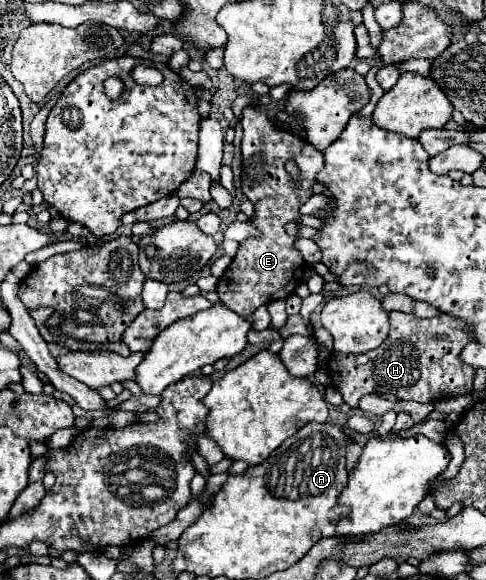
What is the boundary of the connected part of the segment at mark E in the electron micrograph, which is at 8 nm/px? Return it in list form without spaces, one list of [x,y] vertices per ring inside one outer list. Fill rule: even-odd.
[[[255,106],[243,108],[243,178],[241,190],[255,204],[257,216],[253,222],[261,230],[261,238],[249,238],[241,242],[237,256],[231,266],[223,272],[217,294],[219,300],[237,312],[239,316],[253,314],[259,306],[269,304],[279,298],[287,298],[295,292],[299,282],[303,280],[305,262],[303,256],[293,248],[295,238],[285,232],[287,222],[299,222],[299,206],[311,198],[311,186],[315,184],[315,176],[323,170],[323,152],[315,150],[305,138],[291,134],[289,130],[277,128],[265,112]],[[287,160],[295,160],[299,166],[299,182],[293,182],[291,174],[283,172],[283,164]]]

